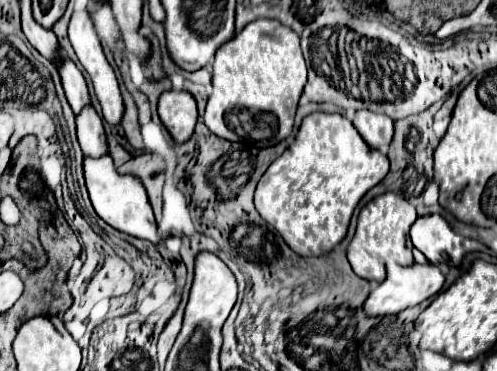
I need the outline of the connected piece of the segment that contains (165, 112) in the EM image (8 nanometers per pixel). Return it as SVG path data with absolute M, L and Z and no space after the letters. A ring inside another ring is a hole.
M170 90L164 92L158 100L158 114L174 142L184 144L192 138L196 122L198 122L198 108L196 100L188 92Z

